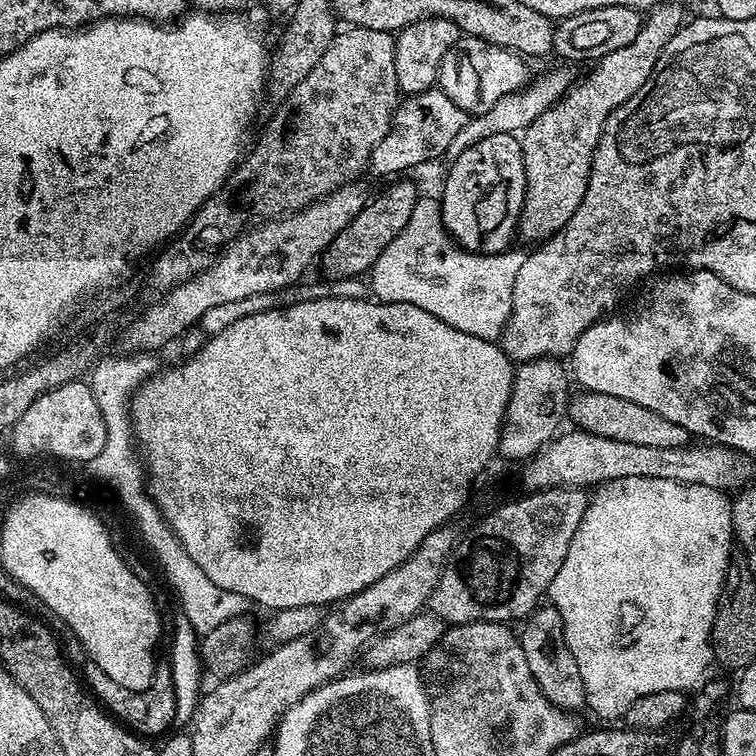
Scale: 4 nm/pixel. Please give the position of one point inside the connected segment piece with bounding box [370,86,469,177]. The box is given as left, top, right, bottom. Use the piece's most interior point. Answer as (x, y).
(423, 125)

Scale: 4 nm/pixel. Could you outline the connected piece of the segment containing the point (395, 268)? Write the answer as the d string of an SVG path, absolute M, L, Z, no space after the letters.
M417 199L414 210L410 210L410 222L402 226L402 234L378 254L378 262L374 262L370 279L372 279L371 295L382 304L409 304L418 306L418 310L426 310L426 314L434 314L434 318L442 318L446 326L454 326L462 334L474 334L474 338L499 341L504 332L506 322L512 313L514 298L514 278L518 278L518 270L522 270L525 258L523 251L509 250L499 256L483 256L481 252L467 252L461 248L444 229L444 219L440 213L439 199Z

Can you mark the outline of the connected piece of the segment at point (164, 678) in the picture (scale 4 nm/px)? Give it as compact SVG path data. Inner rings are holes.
M85 659L83 663L83 683L90 689L91 695L95 696L97 701L125 728L141 737L153 738L152 736L160 735L160 737L163 737L165 735L164 728L169 727L168 729L171 729L173 727L175 692L174 679L171 677L171 666L168 662L159 665L158 675L152 687L141 692L126 690L126 686L118 686L118 682L114 682L114 678L102 674L102 666L98 666L93 660Z

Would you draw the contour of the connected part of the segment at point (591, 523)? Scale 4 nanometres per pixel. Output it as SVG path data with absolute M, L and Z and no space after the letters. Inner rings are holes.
M622 478L601 484L591 493L588 509L570 542L570 550L566 550L566 562L562 562L562 570L554 574L554 582L547 595L552 596L551 603L562 614L564 637L570 646L570 654L578 662L578 670L584 687L584 702L587 711L596 716L616 716L623 718L628 707L638 698L658 690L678 690L684 692L699 685L705 679L704 671L713 667L712 623L716 617L716 608L720 604L720 591L724 588L726 570L734 553L734 537L732 535L732 500L721 489L697 484L670 482L666 478Z

